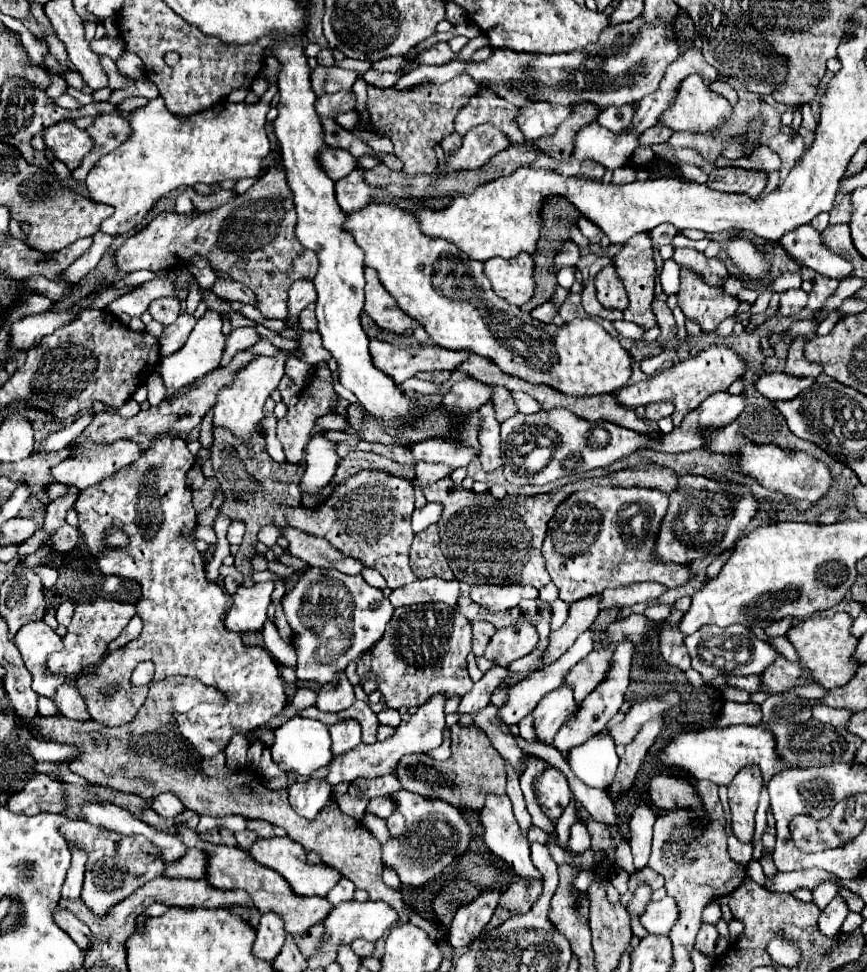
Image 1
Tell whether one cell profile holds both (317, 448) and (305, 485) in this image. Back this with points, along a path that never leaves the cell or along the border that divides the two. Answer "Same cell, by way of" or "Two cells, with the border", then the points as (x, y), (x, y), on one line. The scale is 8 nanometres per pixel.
Same cell, by way of (319, 468)

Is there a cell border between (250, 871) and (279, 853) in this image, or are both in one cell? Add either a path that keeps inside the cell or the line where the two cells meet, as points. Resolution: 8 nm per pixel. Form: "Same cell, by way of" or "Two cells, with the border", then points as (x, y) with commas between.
Two cells, with the border (247, 851), (254, 858), (254, 861), (274, 869), (274, 871), (277, 871), (286, 879), (291, 892), (294, 892), (295, 896), (327, 898)

